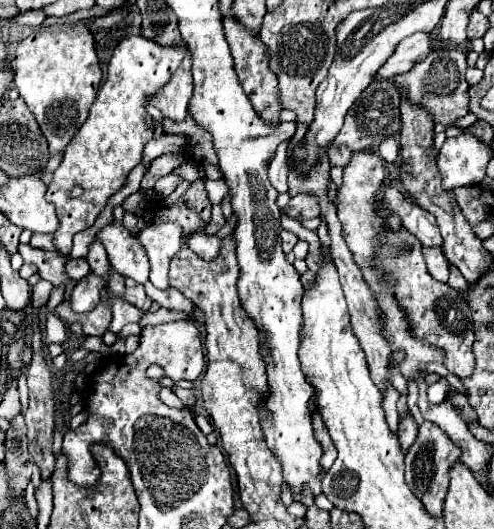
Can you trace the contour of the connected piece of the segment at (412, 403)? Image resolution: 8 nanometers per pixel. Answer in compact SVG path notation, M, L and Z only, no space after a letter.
M409 385L409 395L407 395L407 405L409 405L409 411L413 411L413 415L417 417L417 423L421 425L423 423L423 417L417 409L417 385Z

